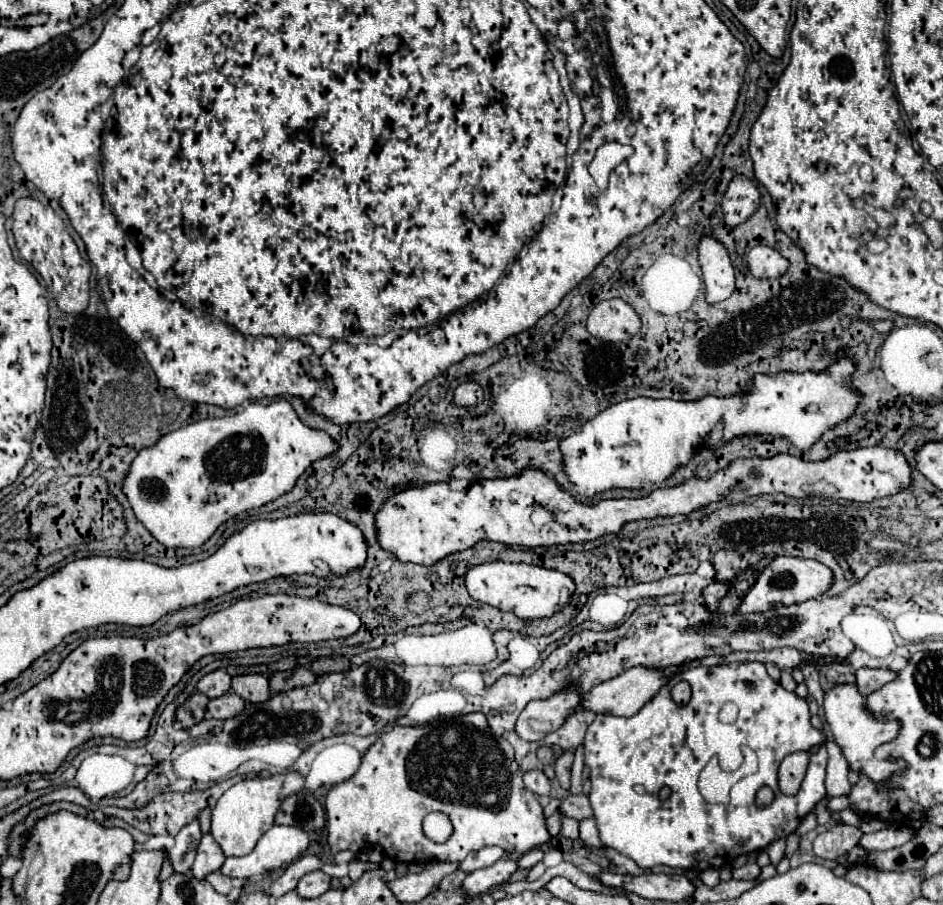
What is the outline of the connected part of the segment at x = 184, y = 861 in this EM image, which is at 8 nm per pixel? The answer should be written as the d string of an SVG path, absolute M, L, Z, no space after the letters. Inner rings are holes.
M191 821L189 825L185 825L177 837L175 837L175 847L169 851L169 859L171 865L177 873L189 873L189 869L193 867L195 861L195 853L197 853L197 845L201 841L201 829L199 829L199 821Z

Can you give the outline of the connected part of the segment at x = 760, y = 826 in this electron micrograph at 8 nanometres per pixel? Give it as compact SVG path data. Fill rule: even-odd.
M739 663L739 667L735 667L735 669L729 667L729 665L723 665L723 667L695 667L695 669L685 669L685 671L677 673L677 675L659 691L659 695L655 695L653 701L649 701L649 703L647 703L639 713L635 713L633 717L597 715L595 721L589 725L589 729L587 729L587 733L585 733L585 765L589 765L589 769L591 769L591 793L589 793L589 801L591 801L591 807L593 807L593 815L595 815L597 827L599 827L599 837L601 837L601 841L603 841L607 847L619 851L621 855L633 859L633 861L635 861L639 867L643 867L643 869L647 869L647 867L651 869L651 867L655 867L655 865L667 865L667 867L679 867L679 869L693 869L693 867L697 867L699 871L703 871L703 869L709 869L709 867L723 867L723 865L727 865L731 859L735 859L735 857L739 857L739 855L765 849L771 841L783 839L783 837L791 835L791 833L799 827L799 823L803 821L803 817L809 815L809 811L813 811L813 807L825 797L825 785L823 785L823 781L825 781L825 769L827 769L825 733L817 731L817 729L809 723L809 719L811 719L811 715L809 715L807 701L805 701L803 697L799 697L797 693L785 691L777 681L773 681L773 679L765 673L763 663ZM679 681L687 681L687 683L691 685L691 701L689 701L687 705L683 705L683 707L677 705L677 703L671 699L671 693L669 693L669 691L673 689L673 685L679 683ZM727 703L733 703L735 709L737 709L737 717L735 717L733 723L725 723L725 721L719 719L719 713L721 713L723 705L727 705ZM741 745L751 745L751 747L753 747L753 751L755 751L757 757L759 757L759 771L757 771L753 777L745 777L743 781L739 781L739 783L733 787L729 805L709 805L709 803L705 803L705 799L701 797L701 793L699 793L699 789L697 789L697 777L699 777L699 773L705 769L705 765L709 763L709 759L711 759L713 755L719 757L719 763L721 763L723 769L737 769L737 767L741 765L741 761L743 761L743 755L741 755L741 749L739 749ZM795 751L809 751L809 753L813 753L813 755L809 755L809 769L807 769L807 775L805 775L805 779L803 779L803 783L801 783L799 793L793 795L793 797L789 797L789 795L783 795L783 793L779 791L779 785L777 785L777 769L779 769L779 763L781 763L787 755L791 755L791 753L795 753ZM763 785L767 785L767 787L771 787L771 789L775 791L775 799L773 799L773 803L771 803L767 809L757 809L757 805L755 805L755 793L757 793L757 789L763 787ZM661 787L669 787L669 789L671 789L671 795L669 795L669 799L665 799L665 801L659 799Z

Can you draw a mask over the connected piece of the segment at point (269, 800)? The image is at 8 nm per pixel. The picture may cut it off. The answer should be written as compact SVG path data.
M297 771L271 775L267 779L243 779L235 783L231 789L227 789L217 805L213 807L213 819L211 819L211 835L219 843L225 857L241 857L253 851L259 837L273 827L273 817L277 813L277 799L283 799L287 795L299 793L305 787L305 777Z

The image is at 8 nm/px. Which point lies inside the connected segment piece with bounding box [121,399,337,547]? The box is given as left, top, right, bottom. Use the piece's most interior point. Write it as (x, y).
(193, 479)

